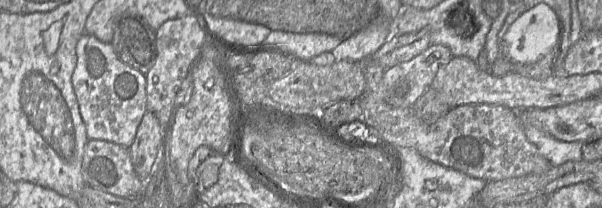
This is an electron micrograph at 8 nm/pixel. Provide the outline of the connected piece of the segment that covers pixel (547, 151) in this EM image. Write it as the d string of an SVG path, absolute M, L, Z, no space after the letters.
M524 126L528 140L552 166L559 166L568 161L580 161L583 142L566 142L558 140L532 126Z

